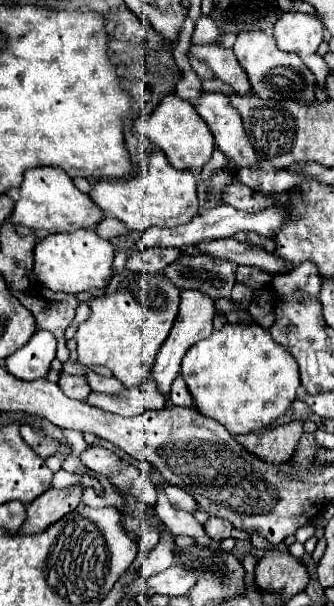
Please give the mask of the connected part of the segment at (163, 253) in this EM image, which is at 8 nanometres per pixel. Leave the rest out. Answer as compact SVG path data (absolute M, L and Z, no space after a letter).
M144 248L128 258L126 268L140 272L162 272L178 256L180 256L178 248Z

